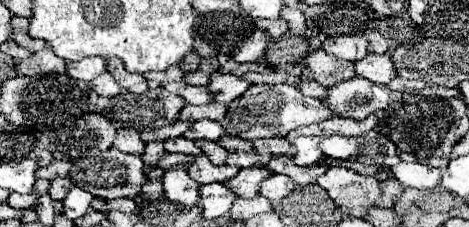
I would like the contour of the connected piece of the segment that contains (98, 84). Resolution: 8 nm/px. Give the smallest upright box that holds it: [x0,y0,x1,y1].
[88,73,122,97]

